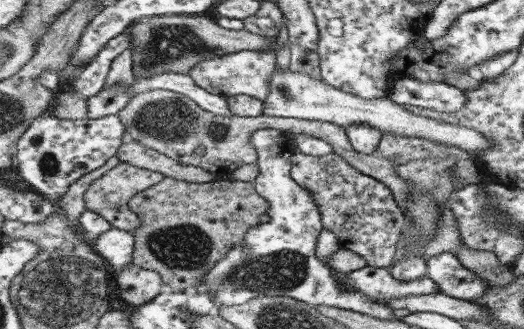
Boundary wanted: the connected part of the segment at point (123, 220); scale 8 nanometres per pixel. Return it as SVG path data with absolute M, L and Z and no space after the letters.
M120 162L113 170L109 170L103 174L101 178L93 182L86 190L84 195L84 202L86 210L99 214L110 222L111 227L126 230L134 233L134 230L141 224L139 217L135 215L129 207L129 200L143 192L142 190L148 189L150 186L156 185L163 180L163 176L159 172L152 172L132 166L131 164Z

